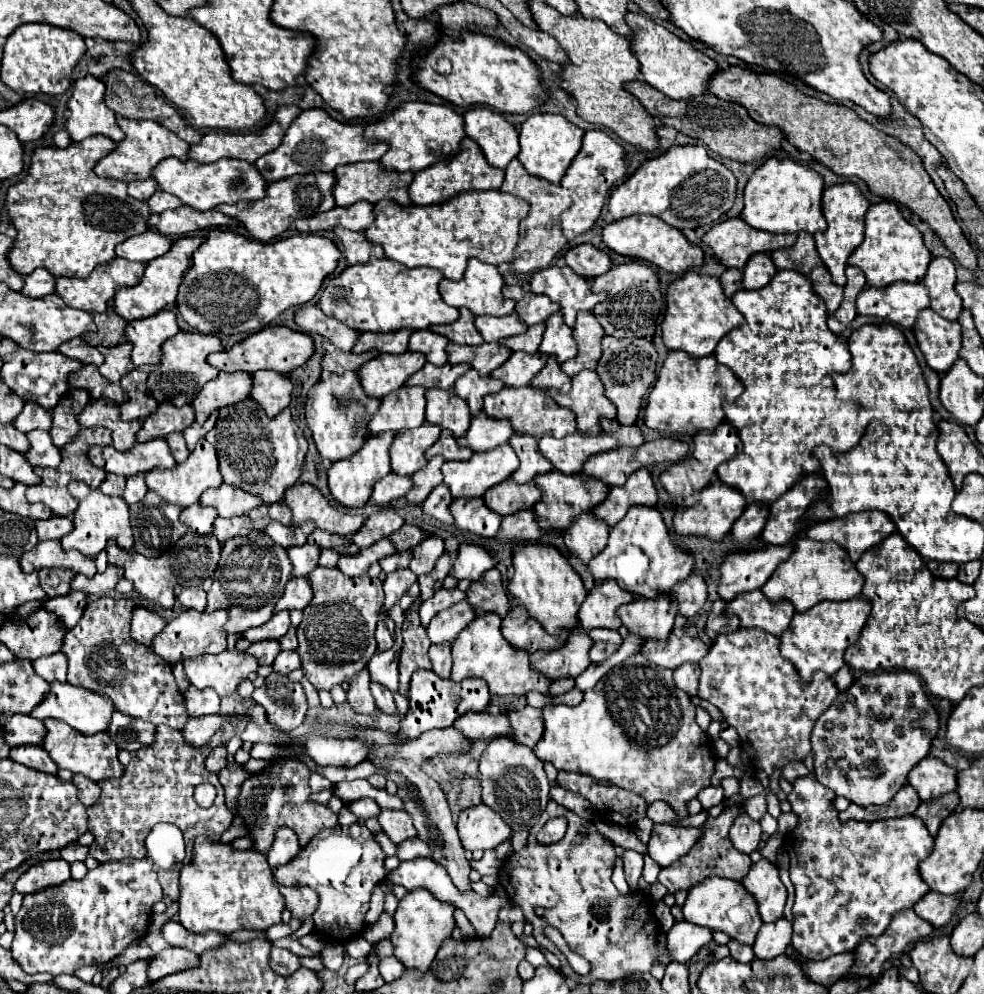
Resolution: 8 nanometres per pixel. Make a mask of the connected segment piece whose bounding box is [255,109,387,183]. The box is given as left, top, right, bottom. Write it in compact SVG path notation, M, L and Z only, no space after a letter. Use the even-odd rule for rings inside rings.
M307 109L301 111L293 125L287 129L281 145L255 161L255 167L263 175L267 183L287 179L297 173L317 173L317 171L333 171L337 165L361 163L361 161L377 161L387 151L387 145L367 143L363 141L363 125L339 123L327 115L325 109Z

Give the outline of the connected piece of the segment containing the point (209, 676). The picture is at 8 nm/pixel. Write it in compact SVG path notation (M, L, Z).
M223 651L219 655L201 655L183 659L183 671L197 689L213 687L221 697L237 691L239 683L257 671L257 661L251 655Z

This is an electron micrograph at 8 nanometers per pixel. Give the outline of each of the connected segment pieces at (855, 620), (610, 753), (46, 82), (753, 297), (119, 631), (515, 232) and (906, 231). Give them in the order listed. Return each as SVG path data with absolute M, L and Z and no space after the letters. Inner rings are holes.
M861 595L849 601L821 601L807 613L795 613L791 620L791 627L787 633L781 635L781 657L789 659L799 677L803 681L811 681L817 671L823 671L825 675L835 675L843 667L843 653L849 645L853 645L859 639L859 633L867 621L867 615L871 611L871 605Z
M631 655L623 665L617 665L605 677L597 681L593 689L589 689L583 701L575 707L571 705L549 705L543 709L543 737L535 745L535 755L541 761L549 761L555 769L575 771L583 775L591 775L597 781L615 783L627 791L637 793L647 803L667 801L681 817L687 817L685 803L693 799L703 787L709 785L711 775L715 773L715 749L711 747L705 733L699 729L695 721L695 705L691 699L679 691L673 683L671 669L659 669L651 665L641 655ZM635 723L645 723L645 731Z
M45 23L21 25L7 37L7 43L3 47L1 81L13 91L23 91L31 95L61 95L71 87L71 73L83 55L85 41L75 31Z
M777 271L775 277L759 291L741 289L733 295L733 305L743 313L745 325L727 333L717 349L715 359L727 365L743 383L745 391L735 403L725 405L725 419L737 429L743 441L743 453L737 453L731 461L717 467L719 479L741 491L749 501L771 503L777 501L799 477L819 471L819 461L813 459L811 451L819 445L827 445L831 451L853 449L865 433L871 413L861 409L850 400L846 403L835 397L833 373L849 371L851 355L849 349L829 331L825 303L813 293L811 281L797 271Z
M113 597L95 599L85 607L83 617L65 635L61 647L69 661L67 683L109 697L115 709L127 713L129 717L143 717L153 725L183 729L189 715L185 699L175 685L171 665L149 647L139 645L129 637L133 607L133 601Z
M471 191L471 193L461 193L457 197L451 197L445 203L431 205L431 207L401 207L395 201L379 201L375 203L375 221L363 231L365 237L371 243L377 243L383 247L385 257L399 261L407 267L433 267L443 273L443 277L451 281L459 281L465 273L467 261L471 257L477 257L485 263L499 265L499 263L509 263L513 259L513 249L519 241L519 221L527 217L529 205L519 199L511 197L501 191Z
M881 201L869 207L865 215L865 241L849 257L849 265L859 267L865 273L867 285L881 289L895 281L921 281L929 261L931 253L923 245L921 233L899 215L899 207L893 201Z

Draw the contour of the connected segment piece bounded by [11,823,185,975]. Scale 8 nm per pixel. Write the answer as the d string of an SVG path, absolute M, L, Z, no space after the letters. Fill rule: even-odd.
M159 823L147 835L145 847L151 847L151 851L143 859L127 857L121 861L107 861L79 881L69 879L23 897L21 911L15 915L11 953L27 975L73 975L83 965L97 965L117 957L147 933L151 905L163 899L157 873L183 863L183 833L171 823Z

